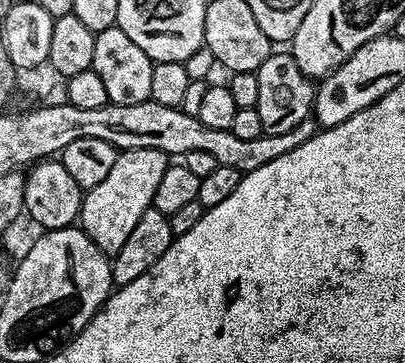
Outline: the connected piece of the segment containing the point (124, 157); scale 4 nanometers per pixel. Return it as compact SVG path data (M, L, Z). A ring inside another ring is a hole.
M146 148L145 150L129 150L128 152L120 151L117 162L113 162L113 170L109 170L108 176L106 176L101 182L97 182L97 186L86 189L83 197L83 205L79 211L79 219L77 224L78 227L82 228L84 234L89 237L89 239L93 241L94 244L97 245L97 247L100 248L101 251L103 251L109 258L116 256L121 250L121 246L125 246L125 241L129 238L130 232L137 227L137 222L141 219L141 214L145 214L145 210L152 208L151 203L153 202L153 194L157 194L157 186L161 182L161 174L165 174L168 163L169 158L161 150L149 150Z

